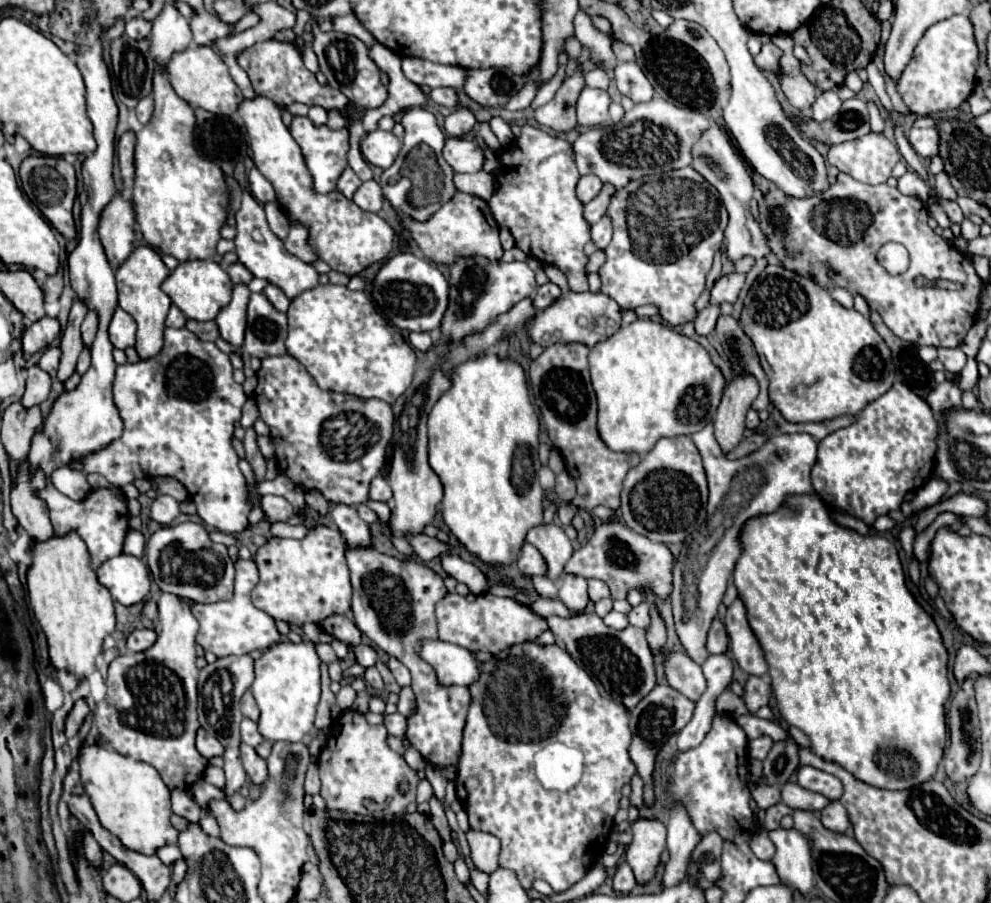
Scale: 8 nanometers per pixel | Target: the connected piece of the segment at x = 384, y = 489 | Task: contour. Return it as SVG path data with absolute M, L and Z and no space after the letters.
M381 474L373 478L369 498L371 498L371 500L379 500L379 502L387 502L387 500L391 498L391 486L387 484L387 480L385 480Z

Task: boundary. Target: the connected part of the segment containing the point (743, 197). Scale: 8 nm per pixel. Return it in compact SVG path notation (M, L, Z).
M713 124L711 130L707 130L707 134L703 134L699 138L699 142L695 144L691 166L699 174L703 174L703 178L707 178L707 182L711 182L719 190L719 196L721 196L721 200L729 212L731 220L729 220L729 226L725 228L725 244L727 244L729 260L735 262L743 256L767 258L771 254L771 248L767 246L767 236L763 234L759 222L753 218L751 208L749 208L749 202L753 196L753 182L751 182L751 176L747 172L745 158L741 156L741 152L733 144L731 136Z

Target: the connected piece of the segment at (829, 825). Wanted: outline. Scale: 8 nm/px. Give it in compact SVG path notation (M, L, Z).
M831 802L827 808L821 810L821 822L827 830L837 832L837 834L845 834L847 826L849 826L849 818L845 808L841 806L841 802Z

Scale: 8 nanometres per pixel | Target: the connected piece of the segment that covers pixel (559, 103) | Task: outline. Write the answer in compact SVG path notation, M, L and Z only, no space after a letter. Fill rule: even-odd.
M577 70L571 78L567 78L561 84L561 88L557 90L555 98L549 104L543 104L541 108L535 110L535 120L539 122L539 126L555 134L567 134L575 130L577 128L575 102L583 86L585 86L583 74L581 70Z

